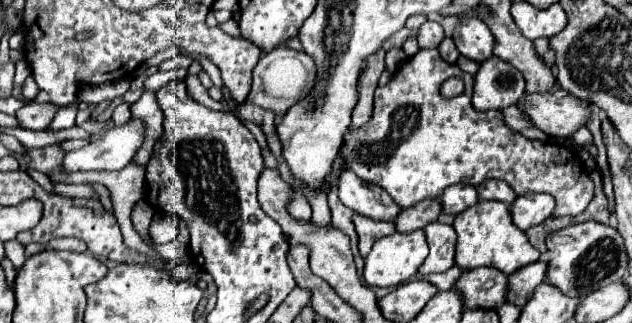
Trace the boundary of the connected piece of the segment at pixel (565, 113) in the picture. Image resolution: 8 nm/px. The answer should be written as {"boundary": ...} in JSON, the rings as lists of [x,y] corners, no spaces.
{"boundary":[[[549,92],[523,94],[517,106],[535,128],[555,138],[571,136],[579,126],[587,122],[591,114],[591,108],[571,94],[565,98],[555,98]]]}

